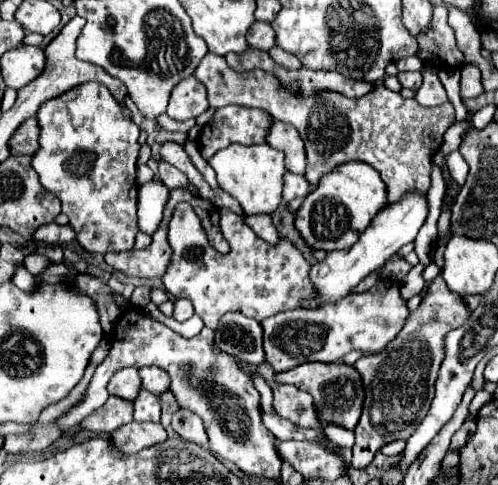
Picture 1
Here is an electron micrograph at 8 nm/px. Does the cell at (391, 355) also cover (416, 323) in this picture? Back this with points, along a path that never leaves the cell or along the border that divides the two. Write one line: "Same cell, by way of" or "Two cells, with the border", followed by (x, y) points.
Same cell, by way of (405, 343)

